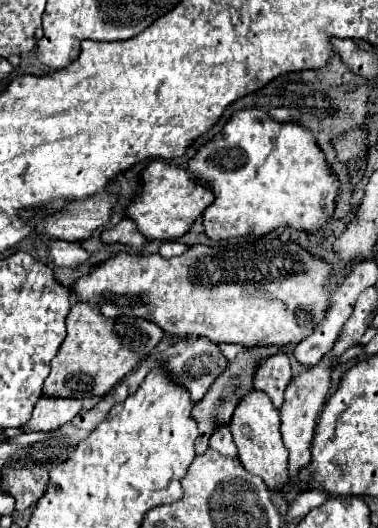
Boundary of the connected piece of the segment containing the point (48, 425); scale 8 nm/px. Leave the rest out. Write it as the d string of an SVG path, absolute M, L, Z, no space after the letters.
M45 394L33 408L31 420L25 424L25 432L49 432L59 426L71 422L79 410L83 408L83 400L79 398L47 398Z

